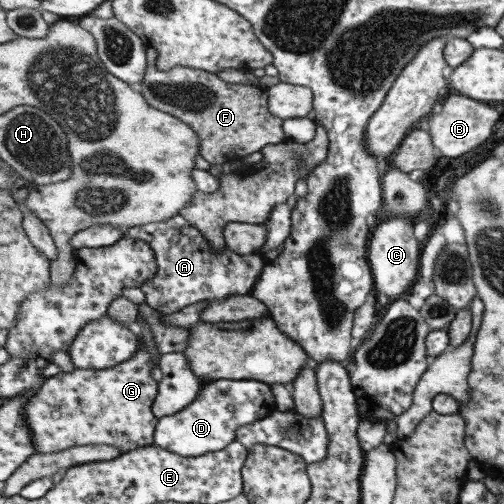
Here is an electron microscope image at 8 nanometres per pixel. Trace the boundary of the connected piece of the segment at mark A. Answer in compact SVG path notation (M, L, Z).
M286 203L273 206L267 220L262 222L266 228L262 248L248 255L234 253L227 247L223 247L221 252L211 252L210 244L200 234L199 229L189 225L178 214L164 221L125 229L120 238L142 240L151 248L155 258L155 274L139 286L144 294L144 303L157 312L169 314L201 300L221 300L229 295L249 294L264 269L266 258L263 250L273 250L282 244L289 234L290 211Z

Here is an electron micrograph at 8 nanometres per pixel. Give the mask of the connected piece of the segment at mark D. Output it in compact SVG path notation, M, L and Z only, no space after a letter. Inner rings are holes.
M214 380L203 382L198 395L185 408L159 418L152 444L185 459L215 452L234 441L234 430L270 415L276 410L270 385L258 380Z

